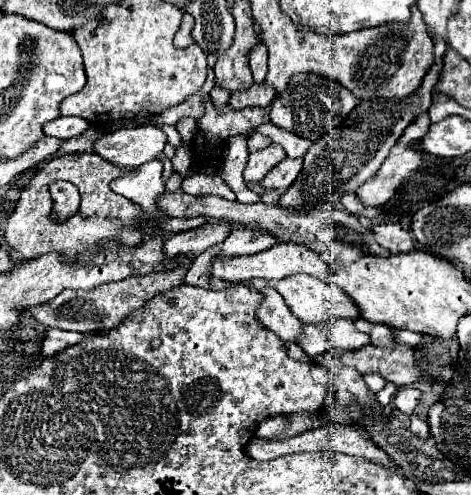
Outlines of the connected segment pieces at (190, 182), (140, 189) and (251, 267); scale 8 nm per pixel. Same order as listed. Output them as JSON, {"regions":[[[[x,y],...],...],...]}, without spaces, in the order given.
{"regions":[[[[196,173],[192,177],[186,177],[182,181],[182,190],[188,194],[194,196],[202,195],[217,195],[226,200],[236,200],[234,191],[222,181],[222,177],[214,175],[214,177],[208,177],[204,173]]],[[[152,159],[146,165],[140,165],[140,171],[130,175],[130,177],[120,177],[114,179],[110,183],[110,189],[118,195],[124,195],[128,199],[138,199],[138,203],[142,203],[144,211],[148,211],[148,215],[144,215],[146,219],[152,219],[150,215],[154,215],[158,211],[158,197],[164,191],[164,181],[162,181],[162,159]]],[[[278,243],[272,249],[266,249],[262,253],[250,255],[250,257],[246,255],[246,257],[224,257],[222,259],[220,255],[216,255],[214,265],[212,265],[212,275],[220,277],[224,281],[230,281],[230,283],[242,283],[242,281],[256,279],[256,277],[268,279],[268,281],[278,281],[278,279],[294,275],[294,273],[308,273],[308,275],[314,275],[320,279],[330,277],[328,263],[322,261],[322,257],[318,253],[314,253],[308,247],[298,245],[298,243]]]]}

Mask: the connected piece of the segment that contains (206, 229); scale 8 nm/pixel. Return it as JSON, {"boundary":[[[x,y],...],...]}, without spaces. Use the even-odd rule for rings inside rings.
{"boundary":[[[206,223],[206,225],[198,227],[198,229],[174,233],[170,237],[166,237],[164,253],[168,257],[176,257],[176,255],[182,255],[182,253],[200,255],[206,247],[222,243],[230,235],[230,231],[232,231],[232,227],[226,225],[226,223],[220,223],[220,225]]]}

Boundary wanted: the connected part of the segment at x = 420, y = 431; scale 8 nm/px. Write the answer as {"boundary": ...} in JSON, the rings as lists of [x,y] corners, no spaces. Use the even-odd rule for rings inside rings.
{"boundary":[[[411,415],[410,422],[410,429],[413,434],[423,440],[427,440],[431,437],[426,421],[419,419],[419,417],[416,415]]]}

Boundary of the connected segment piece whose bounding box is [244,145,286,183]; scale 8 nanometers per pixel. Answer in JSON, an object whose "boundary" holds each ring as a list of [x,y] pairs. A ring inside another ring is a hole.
{"boundary":[[[268,145],[266,149],[254,151],[248,155],[248,163],[244,169],[244,181],[246,183],[256,183],[260,181],[274,165],[278,165],[286,157],[284,149],[278,145]]]}

